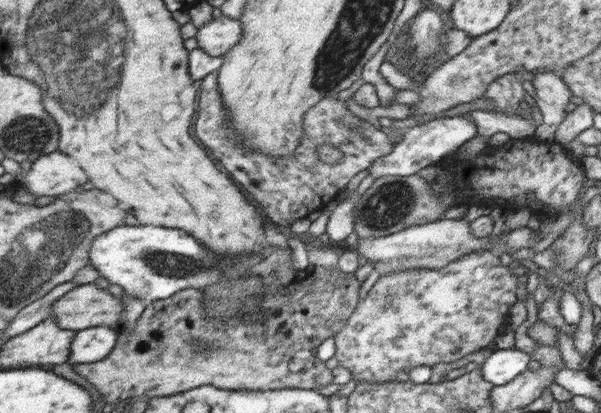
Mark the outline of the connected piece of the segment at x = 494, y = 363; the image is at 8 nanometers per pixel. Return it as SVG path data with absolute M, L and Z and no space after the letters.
M514 348L494 349L478 368L485 382L501 386L523 373L530 359L529 354Z

